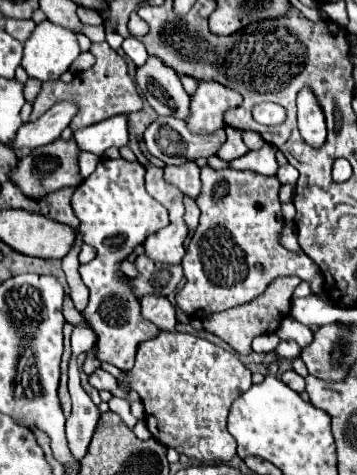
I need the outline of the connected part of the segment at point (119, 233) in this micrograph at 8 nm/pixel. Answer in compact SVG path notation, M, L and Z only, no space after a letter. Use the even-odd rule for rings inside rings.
M102 157L96 171L84 179L72 195L72 207L80 219L84 243L98 251L94 261L80 267L80 277L90 289L90 303L82 315L98 337L98 359L116 365L120 371L132 369L138 345L160 333L156 325L140 315L140 303L130 287L120 279L122 271L118 269L118 263L124 261L136 245L144 243L148 235L170 223L166 207L148 195L144 187L144 171L146 167L138 161L130 163L122 157Z

